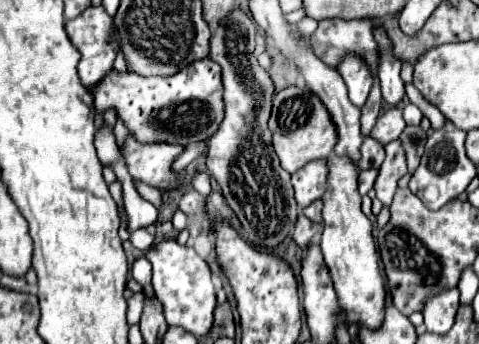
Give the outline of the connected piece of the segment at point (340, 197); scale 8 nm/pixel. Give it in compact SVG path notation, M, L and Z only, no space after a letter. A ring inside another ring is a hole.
M334 152L326 158L326 162L328 162L328 190L322 196L324 232L320 236L324 262L330 270L338 302L344 308L348 322L378 328L384 318L386 288L384 276L380 272L378 249L372 238L372 224L360 210L358 170L348 156L338 156Z

